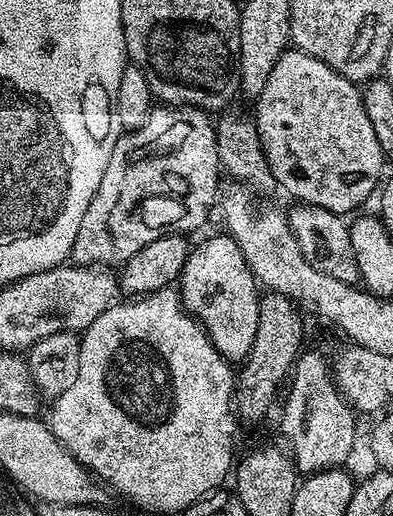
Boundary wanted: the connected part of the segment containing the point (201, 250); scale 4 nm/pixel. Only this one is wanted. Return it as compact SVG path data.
M228 234L220 235L203 241L198 248L196 245L190 251L179 277L181 307L204 328L209 336L209 341L213 343L220 356L224 356L230 362L243 362L249 357L249 351L255 342L255 330L259 326L259 306L257 305L259 285L253 279L252 272L246 268L243 254L232 236Z

